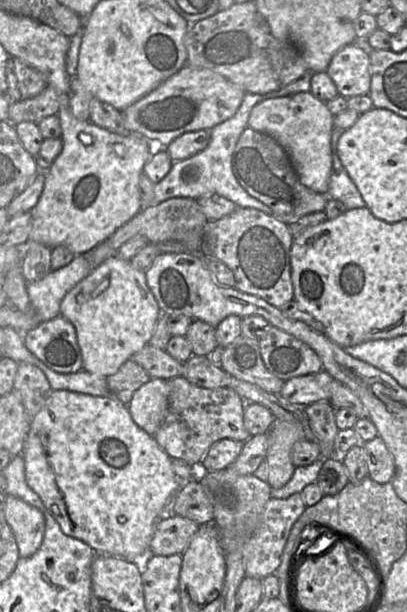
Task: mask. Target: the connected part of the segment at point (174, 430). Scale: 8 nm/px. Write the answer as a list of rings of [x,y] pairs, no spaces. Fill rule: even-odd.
[[[182,376],[172,378],[167,383],[167,413],[153,437],[171,459],[181,459],[191,466],[199,466],[208,449],[216,442],[222,439],[245,442],[251,437],[243,421],[246,402],[232,388],[203,388]]]

